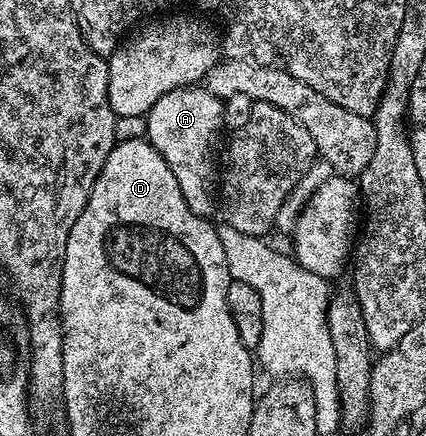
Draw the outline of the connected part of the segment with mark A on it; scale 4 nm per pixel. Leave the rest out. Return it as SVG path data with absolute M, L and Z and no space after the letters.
M204 86L175 88L154 102L152 109L146 113L146 119L146 139L170 166L182 190L182 198L186 198L186 206L196 216L211 217L212 207L215 209L218 204L218 196L214 191L218 184L216 139L220 132L225 131L224 101L210 94Z

